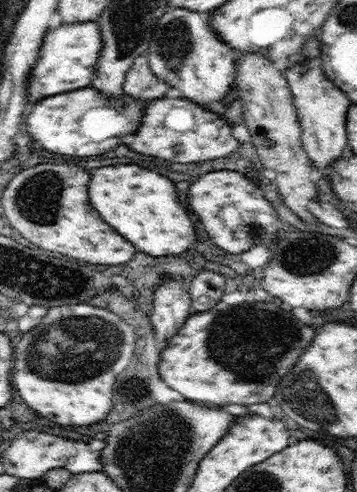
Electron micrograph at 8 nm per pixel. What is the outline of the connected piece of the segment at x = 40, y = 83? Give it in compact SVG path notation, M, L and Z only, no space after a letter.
M97 21L62 24L45 34L37 64L29 73L26 88L28 102L35 104L41 98L91 86L101 47L101 30Z

